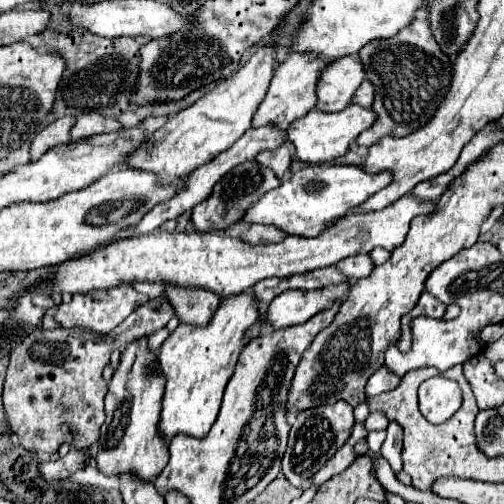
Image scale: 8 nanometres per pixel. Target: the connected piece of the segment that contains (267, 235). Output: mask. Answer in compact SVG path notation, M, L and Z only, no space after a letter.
M255 223L241 237L251 245L259 245L259 243L279 243L283 237L289 237L289 235L283 235L283 231L275 231L275 227Z

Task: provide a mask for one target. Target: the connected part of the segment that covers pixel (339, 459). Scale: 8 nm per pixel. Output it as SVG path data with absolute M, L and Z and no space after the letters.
M348 440L339 448L334 457L327 461L326 464L313 476L313 485L320 486L332 476L343 472L351 463L352 448L348 448Z

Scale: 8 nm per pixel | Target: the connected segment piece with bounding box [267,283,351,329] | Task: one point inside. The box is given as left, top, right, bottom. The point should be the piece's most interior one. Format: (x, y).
(293, 307)

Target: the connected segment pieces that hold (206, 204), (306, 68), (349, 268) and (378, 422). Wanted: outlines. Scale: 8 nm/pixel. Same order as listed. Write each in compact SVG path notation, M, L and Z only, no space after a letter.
M245 161L241 167L235 167L219 183L215 183L211 195L203 203L193 207L193 215L191 215L193 231L211 233L211 231L227 229L229 225L237 223L243 217L243 211L247 211L247 207L251 207L255 199L261 199L269 189L273 189L273 185L277 187L279 183L281 181L275 177L275 173L267 171L267 167L261 167L255 161Z
M291 53L275 69L269 91L267 91L263 103L259 105L259 109L257 109L257 113L253 117L253 127L273 123L273 125L277 125L279 129L285 131L295 119L303 117L307 111L311 111L317 105L317 81L319 81L319 75L333 61L335 59L327 59L327 57L321 57L321 55L311 57L311 53Z
M351 255L351 259L343 259L343 263L337 263L335 267L339 267L339 271L343 271L343 275L347 275L351 281L357 281L367 277L375 265L367 255Z
M371 413L367 419L365 419L365 429L367 431L385 431L387 429L387 419L381 415L381 413Z

